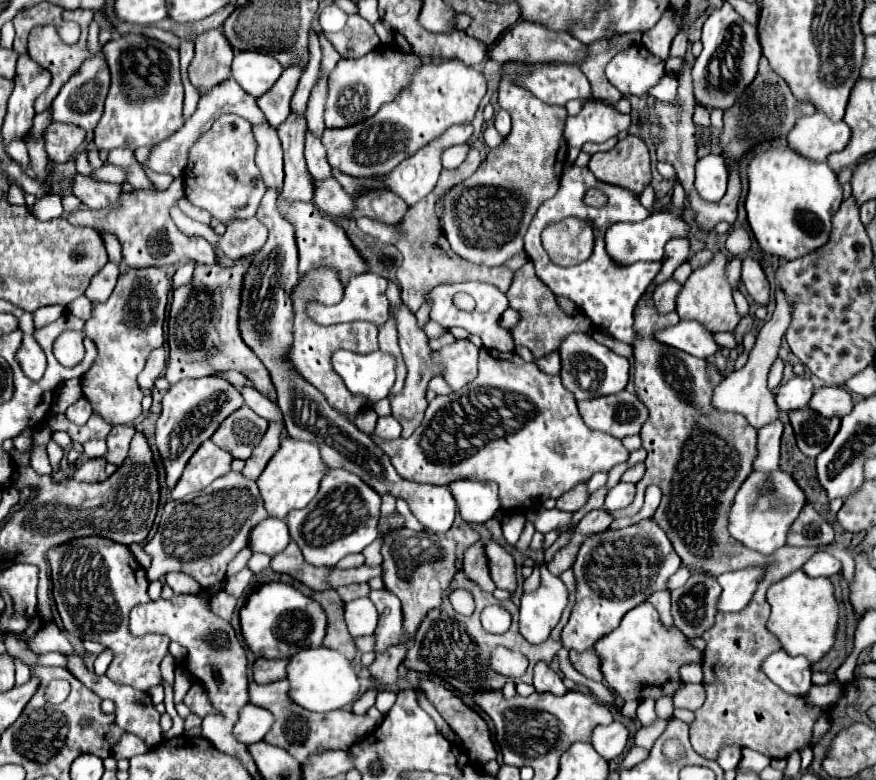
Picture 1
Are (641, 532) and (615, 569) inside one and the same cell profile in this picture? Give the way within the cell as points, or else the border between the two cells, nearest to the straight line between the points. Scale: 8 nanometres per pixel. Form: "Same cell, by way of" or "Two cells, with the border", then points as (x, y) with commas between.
Same cell, by way of (627, 552)

